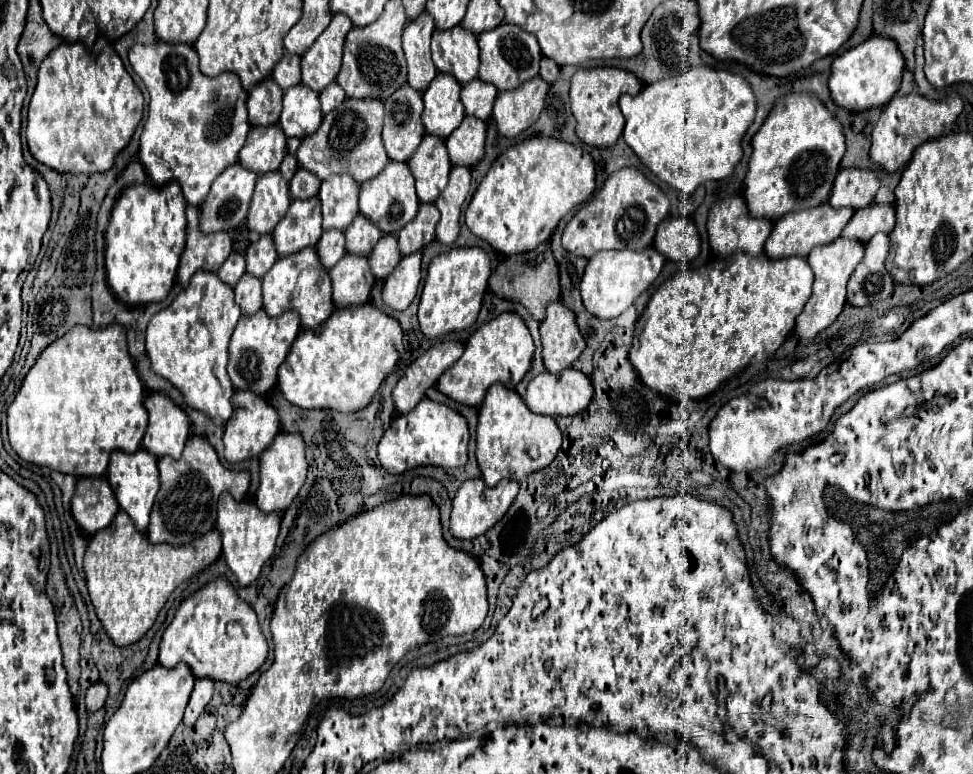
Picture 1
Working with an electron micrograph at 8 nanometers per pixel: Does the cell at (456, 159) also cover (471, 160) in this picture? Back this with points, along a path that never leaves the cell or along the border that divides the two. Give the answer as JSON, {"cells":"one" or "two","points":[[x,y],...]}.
{"cells":"one","points":[[464,157]]}

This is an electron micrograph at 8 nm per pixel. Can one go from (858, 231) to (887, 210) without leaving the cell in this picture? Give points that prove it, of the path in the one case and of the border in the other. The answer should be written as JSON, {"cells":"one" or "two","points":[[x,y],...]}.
{"cells":"one","points":[[870,221]]}

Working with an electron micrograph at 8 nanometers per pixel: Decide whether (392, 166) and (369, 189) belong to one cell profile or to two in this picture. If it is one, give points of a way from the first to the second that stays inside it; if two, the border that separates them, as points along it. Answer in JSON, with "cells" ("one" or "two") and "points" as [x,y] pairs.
{"cells":"one","points":[[384,184]]}

